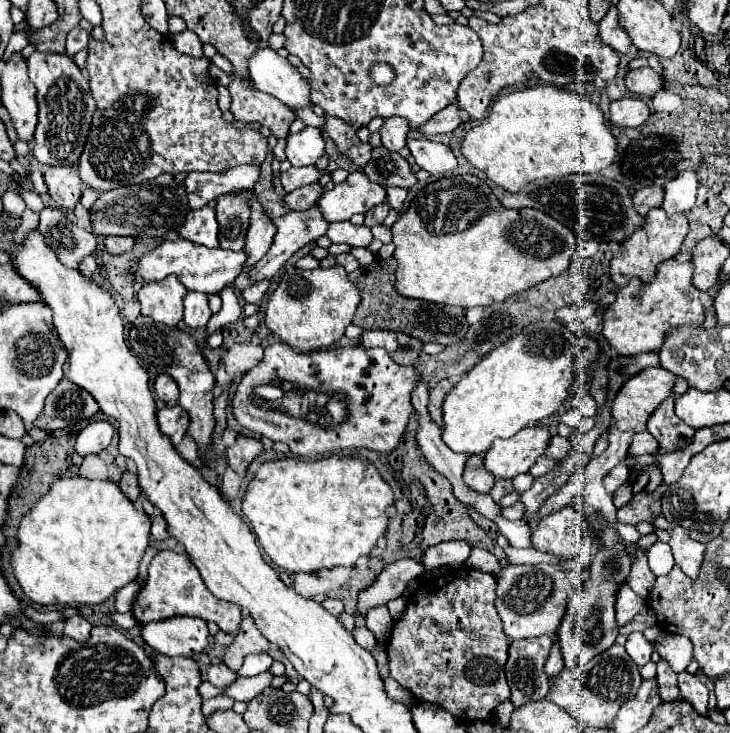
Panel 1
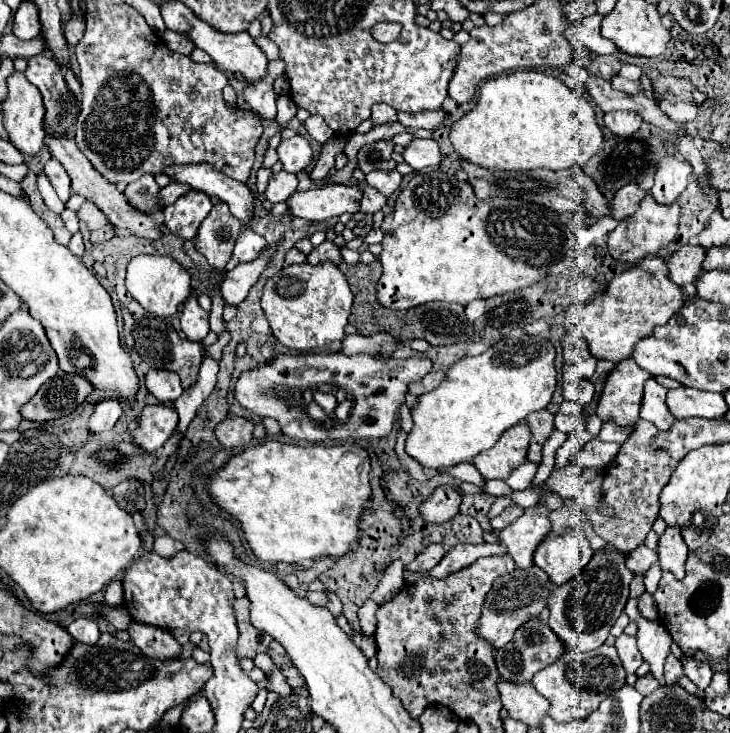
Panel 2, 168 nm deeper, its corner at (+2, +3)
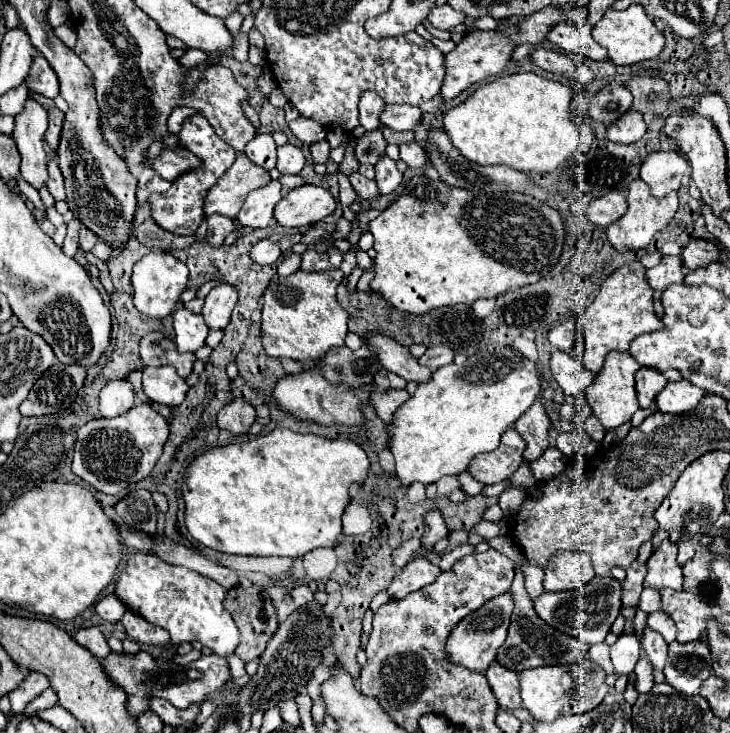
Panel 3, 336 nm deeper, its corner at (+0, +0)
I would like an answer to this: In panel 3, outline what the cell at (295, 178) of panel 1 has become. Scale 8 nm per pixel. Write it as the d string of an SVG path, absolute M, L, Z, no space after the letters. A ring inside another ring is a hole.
M269 181L267 185L251 191L241 207L241 211L237 213L237 219L245 225L245 227L269 227L271 219L273 219L273 209L275 203L279 203L279 199L285 195L283 185L279 181Z

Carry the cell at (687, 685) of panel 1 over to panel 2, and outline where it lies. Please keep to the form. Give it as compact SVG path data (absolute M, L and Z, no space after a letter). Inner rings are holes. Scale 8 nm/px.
M669 654L667 660L665 660L665 672L663 672L663 676L665 676L665 684L673 684L673 682L677 682L679 676L683 676L681 674L681 662L673 654Z

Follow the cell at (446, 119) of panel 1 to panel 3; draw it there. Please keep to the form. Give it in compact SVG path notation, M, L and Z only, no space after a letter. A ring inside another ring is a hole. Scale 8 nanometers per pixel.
M387 105L381 113L381 123L395 131L411 131L423 121L423 111L411 105Z

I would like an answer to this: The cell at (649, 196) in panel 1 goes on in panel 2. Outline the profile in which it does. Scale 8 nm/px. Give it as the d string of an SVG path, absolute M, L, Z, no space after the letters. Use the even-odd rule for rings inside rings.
M627 184L627 186L619 188L613 196L609 216L615 220L625 220L627 216L631 216L637 210L637 204L641 202L641 196L645 196L645 194L647 192L639 190L635 184Z

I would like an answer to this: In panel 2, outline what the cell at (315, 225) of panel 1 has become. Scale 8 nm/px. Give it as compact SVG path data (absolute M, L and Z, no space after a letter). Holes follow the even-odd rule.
M269 246L269 252L265 252L265 256L261 256L261 260L239 264L235 270L225 274L223 284L221 284L221 294L223 294L223 300L227 306L237 306L245 300L251 286L257 282L259 272L263 272L265 264L269 262L269 256L273 256L273 248L275 246Z

